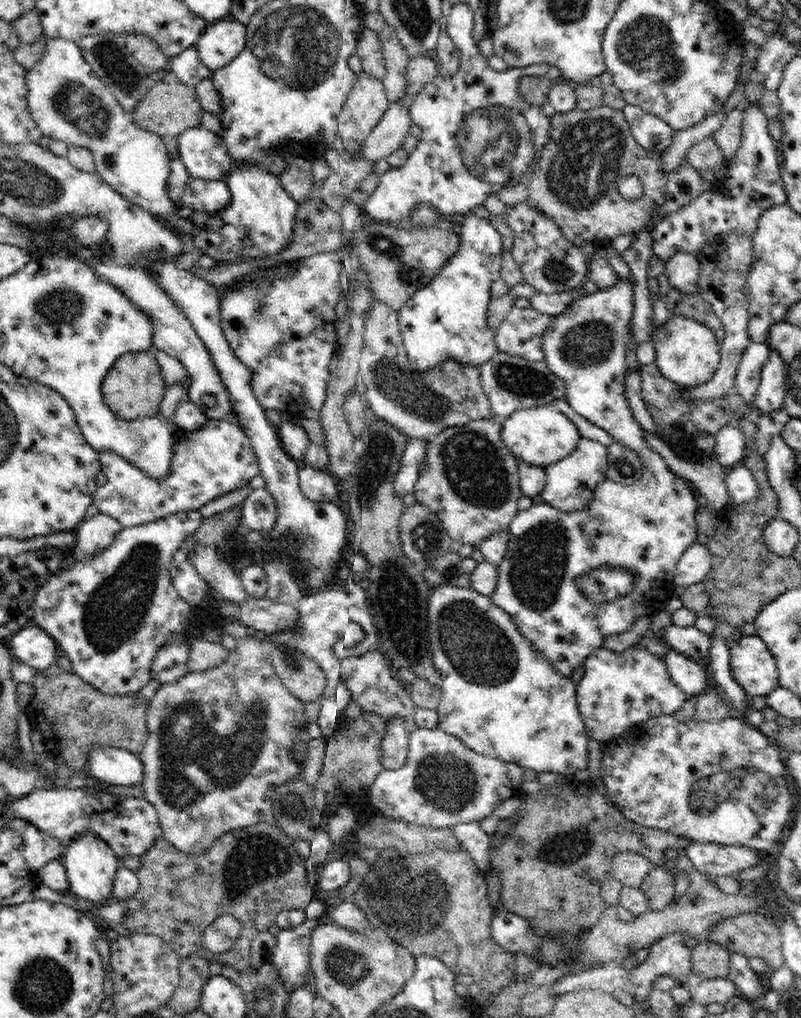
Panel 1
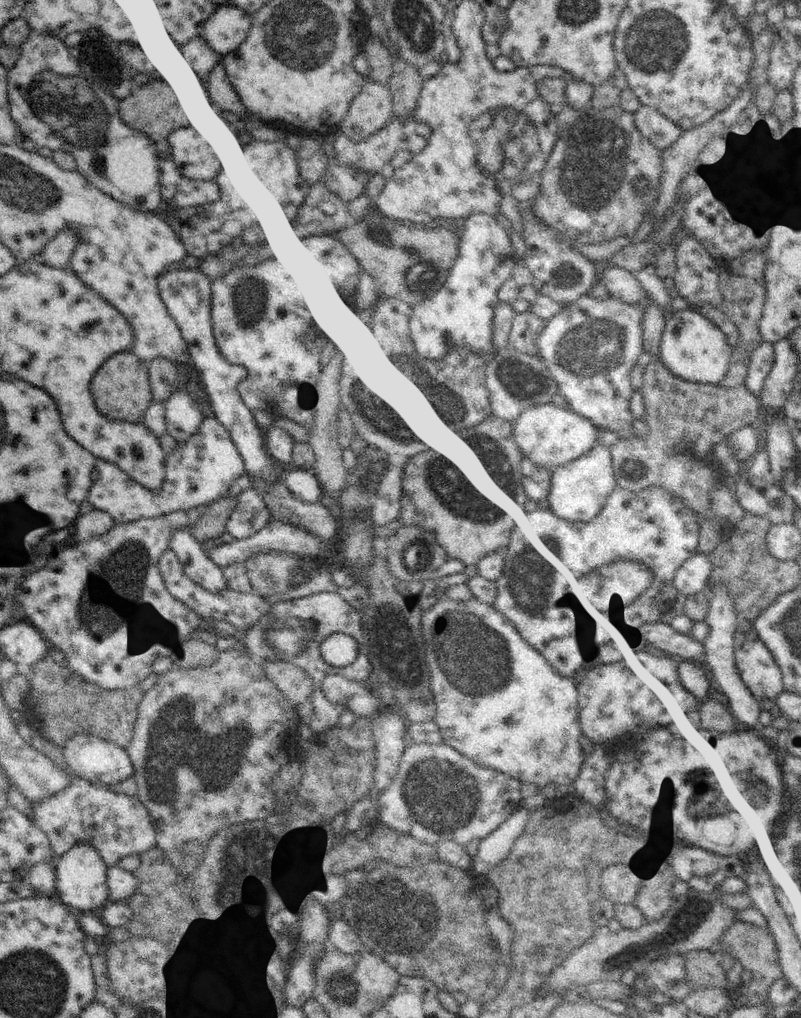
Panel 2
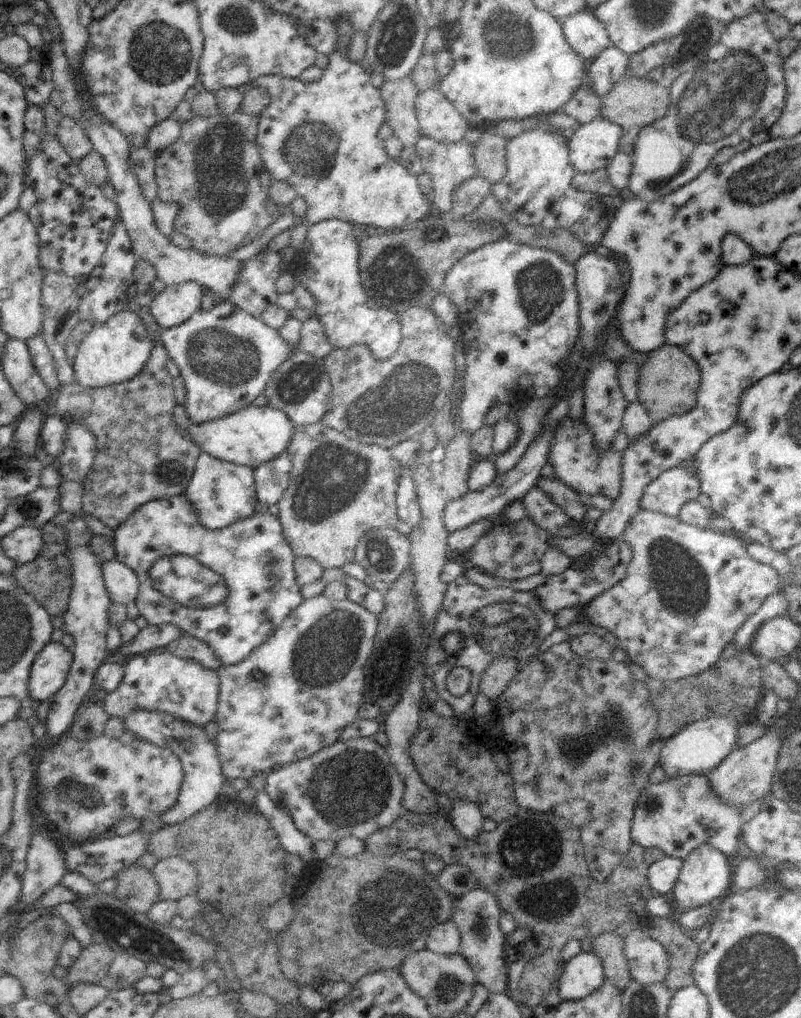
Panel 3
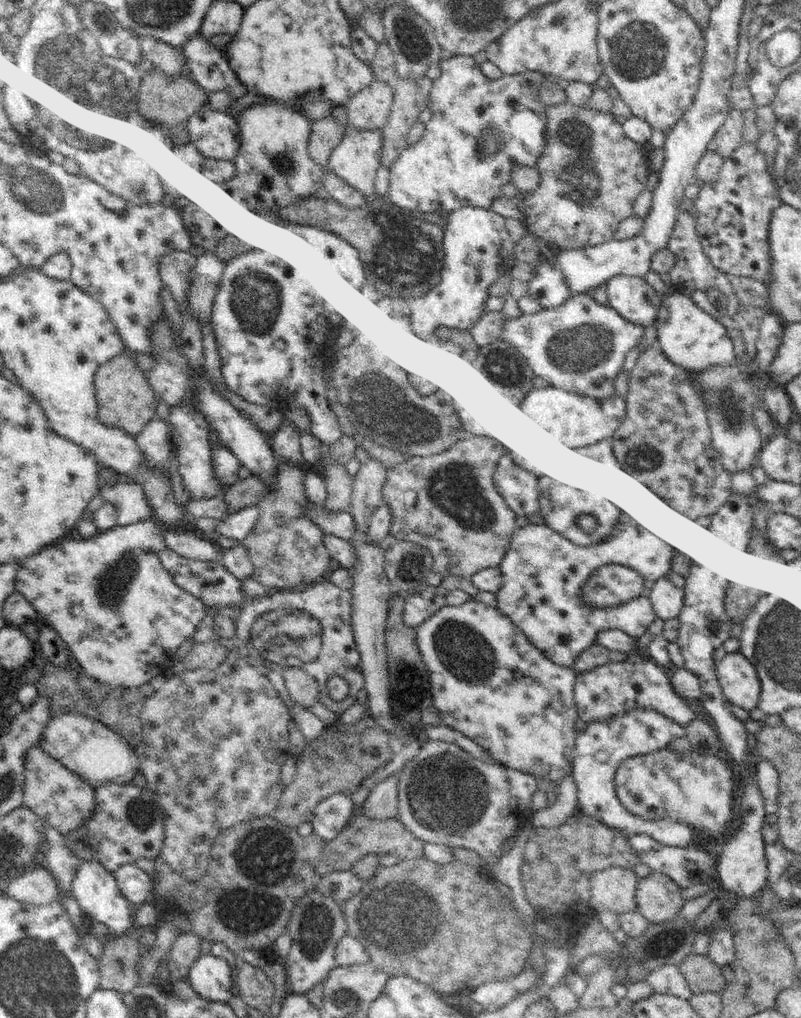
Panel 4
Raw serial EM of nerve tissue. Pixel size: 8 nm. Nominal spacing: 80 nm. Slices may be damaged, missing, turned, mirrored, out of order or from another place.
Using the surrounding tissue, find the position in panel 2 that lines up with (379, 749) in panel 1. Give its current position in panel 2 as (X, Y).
(370, 764)

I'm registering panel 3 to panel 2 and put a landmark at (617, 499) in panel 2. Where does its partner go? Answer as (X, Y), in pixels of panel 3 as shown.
(188, 502)

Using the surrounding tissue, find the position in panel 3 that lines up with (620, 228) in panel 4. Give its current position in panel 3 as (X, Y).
(185, 236)

